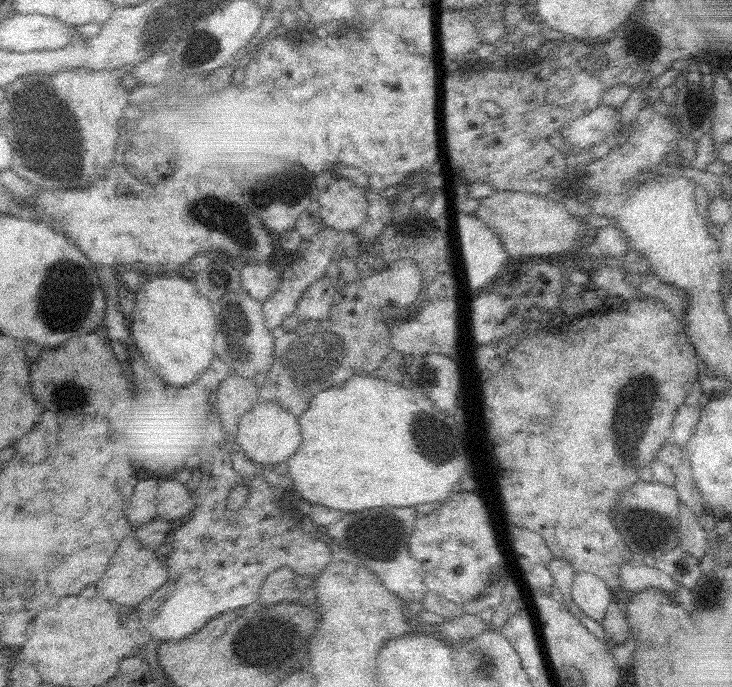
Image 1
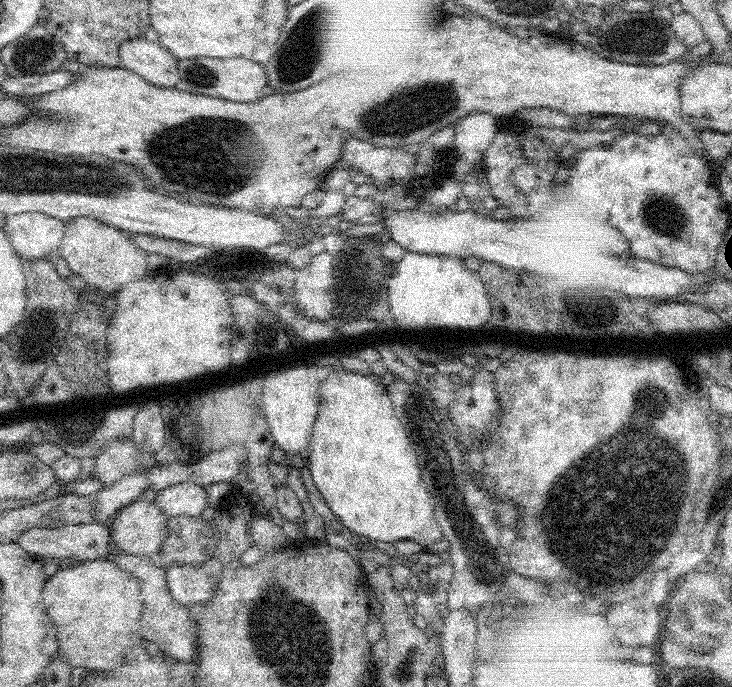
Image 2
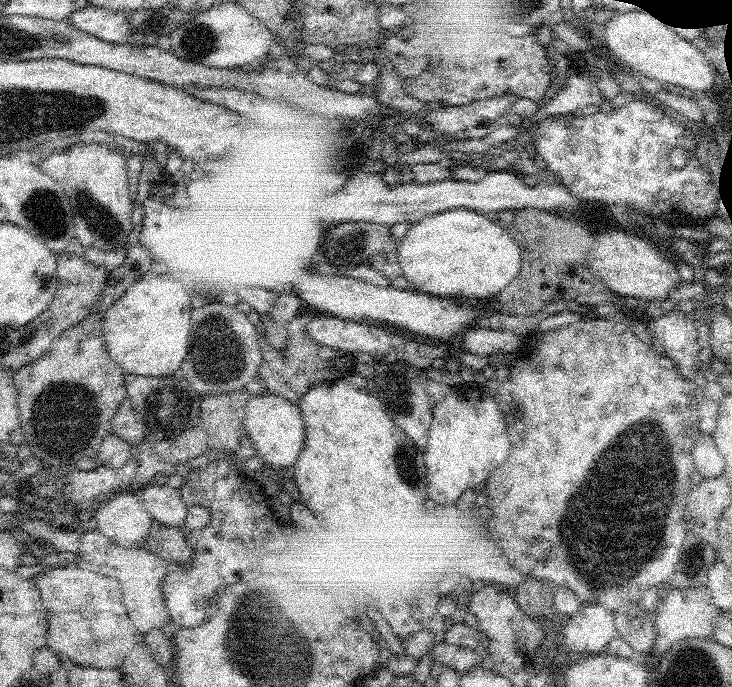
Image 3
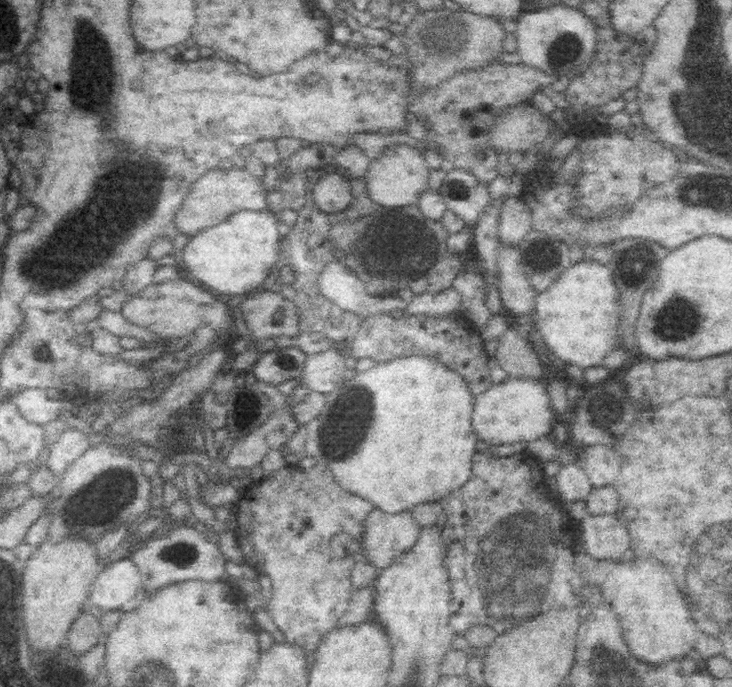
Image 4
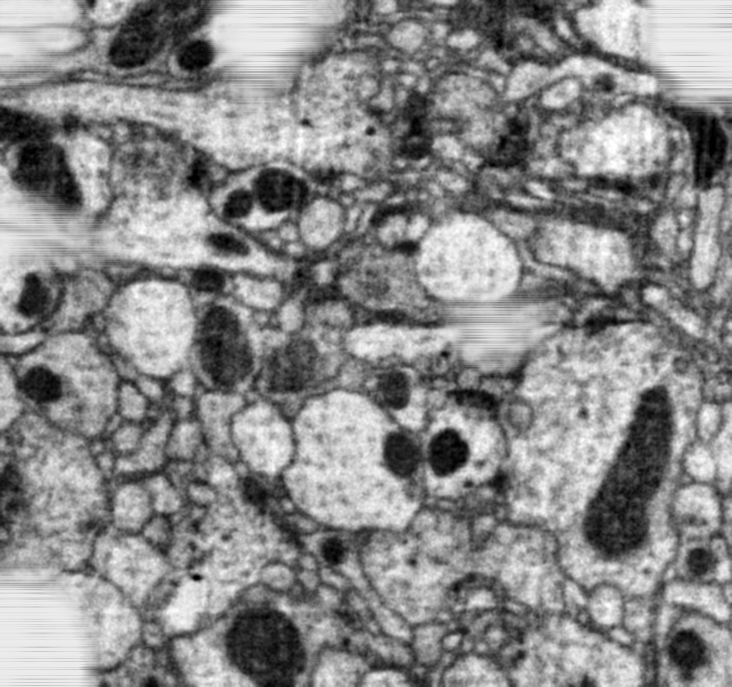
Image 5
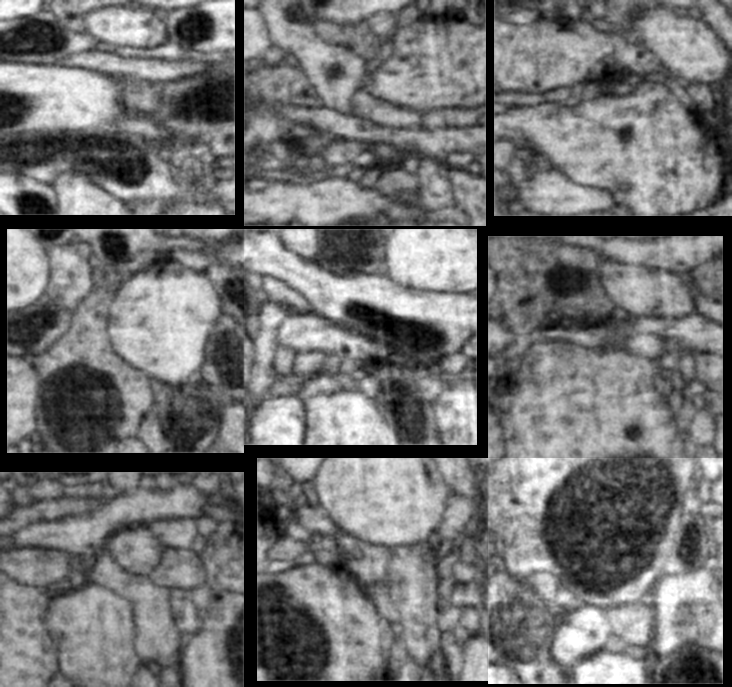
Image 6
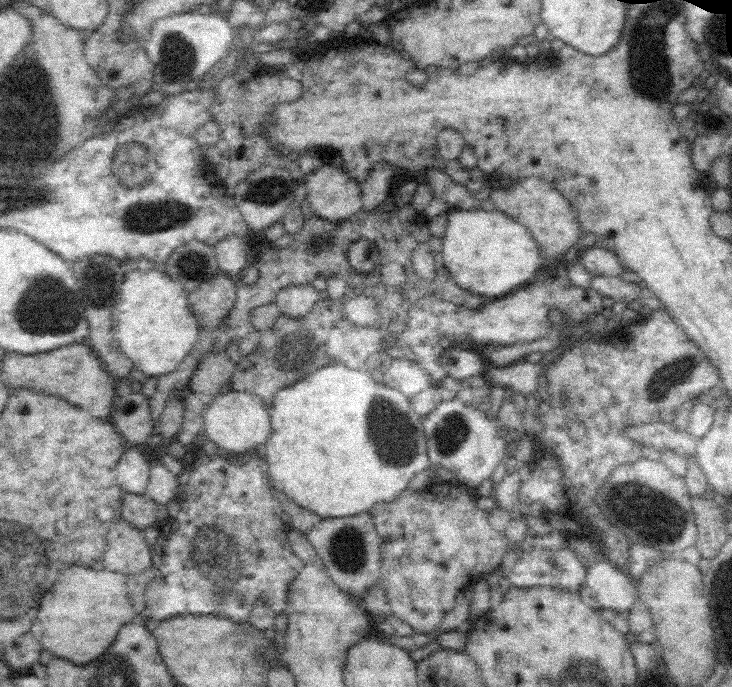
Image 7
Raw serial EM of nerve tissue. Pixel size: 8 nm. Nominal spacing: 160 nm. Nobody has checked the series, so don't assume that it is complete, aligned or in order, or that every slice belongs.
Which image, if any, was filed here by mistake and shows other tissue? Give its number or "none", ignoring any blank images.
none

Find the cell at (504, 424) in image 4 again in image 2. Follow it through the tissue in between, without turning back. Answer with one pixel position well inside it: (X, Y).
(292, 392)

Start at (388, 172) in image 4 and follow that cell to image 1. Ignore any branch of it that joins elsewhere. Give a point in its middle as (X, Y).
(343, 207)

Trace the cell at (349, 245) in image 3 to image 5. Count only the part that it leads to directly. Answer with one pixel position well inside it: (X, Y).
(391, 233)

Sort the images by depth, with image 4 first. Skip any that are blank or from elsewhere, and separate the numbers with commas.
4, 7, 1, 5, 3, 6, 2

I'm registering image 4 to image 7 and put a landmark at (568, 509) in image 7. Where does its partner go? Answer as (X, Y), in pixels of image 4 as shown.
(163, 509)

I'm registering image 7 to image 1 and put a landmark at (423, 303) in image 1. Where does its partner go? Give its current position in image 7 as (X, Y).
(401, 310)

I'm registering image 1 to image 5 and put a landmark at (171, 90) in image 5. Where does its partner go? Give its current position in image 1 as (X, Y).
(186, 79)

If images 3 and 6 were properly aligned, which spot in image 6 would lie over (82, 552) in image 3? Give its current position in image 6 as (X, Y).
(90, 569)

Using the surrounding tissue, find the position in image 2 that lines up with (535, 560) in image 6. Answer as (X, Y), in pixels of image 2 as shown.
(537, 557)

